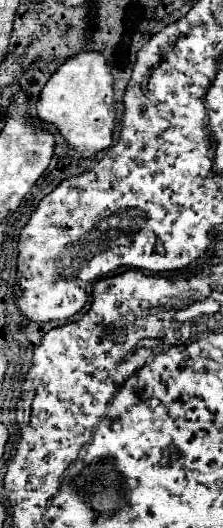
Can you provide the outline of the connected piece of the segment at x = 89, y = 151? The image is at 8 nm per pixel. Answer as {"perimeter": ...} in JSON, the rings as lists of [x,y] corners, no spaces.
{"perimeter":[[[82,50],[68,58],[46,82],[36,102],[36,110],[38,118],[52,122],[82,158],[94,158],[96,152],[108,148],[116,128],[116,104],[112,70],[102,52]]]}

